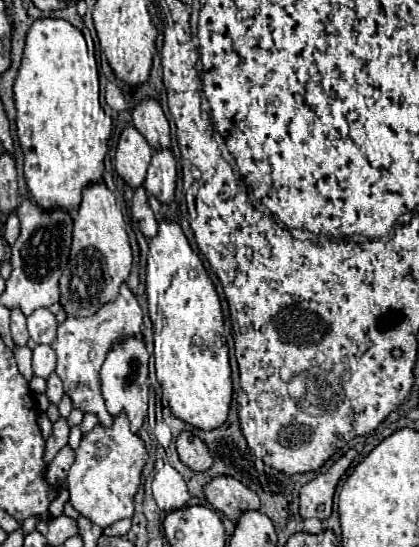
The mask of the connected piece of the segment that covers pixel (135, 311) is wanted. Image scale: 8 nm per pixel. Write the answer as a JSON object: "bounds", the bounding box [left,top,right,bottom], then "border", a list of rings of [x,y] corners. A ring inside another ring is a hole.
{"bounds":[52,283,142,427],"border":[[[126,283],[120,285],[118,297],[98,313],[90,317],[68,317],[60,327],[58,327],[58,337],[52,343],[52,349],[56,351],[58,363],[56,363],[56,373],[60,375],[64,383],[64,391],[72,397],[74,407],[78,407],[82,413],[94,413],[100,419],[100,425],[110,427],[112,425],[112,415],[106,411],[102,393],[100,393],[100,367],[102,361],[106,359],[106,353],[112,349],[112,345],[124,337],[124,335],[138,335],[142,325],[142,309],[134,297],[134,293],[128,289]]]}

